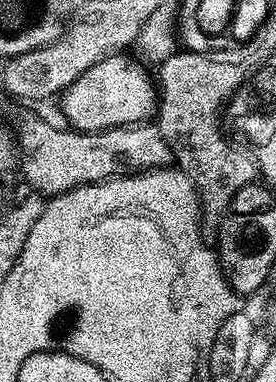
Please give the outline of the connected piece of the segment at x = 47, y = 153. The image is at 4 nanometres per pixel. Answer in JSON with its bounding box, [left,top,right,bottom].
[16,117,174,199]

